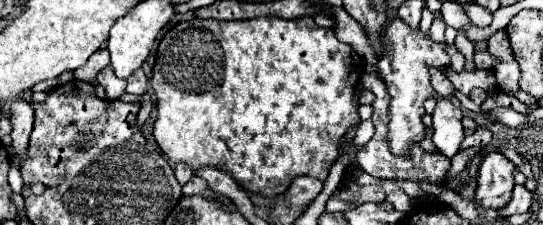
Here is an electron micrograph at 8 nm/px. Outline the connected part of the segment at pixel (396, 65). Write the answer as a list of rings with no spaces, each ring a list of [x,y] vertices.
[[[399,16],[389,22],[389,26],[381,36],[381,42],[383,42],[383,56],[379,58],[379,72],[383,72],[383,80],[391,94],[389,144],[395,154],[407,154],[411,140],[425,138],[425,126],[421,120],[425,114],[423,102],[427,98],[435,98],[429,68],[437,68],[437,70],[447,68],[451,56],[447,54],[445,42],[435,42],[429,34],[423,34],[419,28],[411,30],[411,26],[405,24]]]

